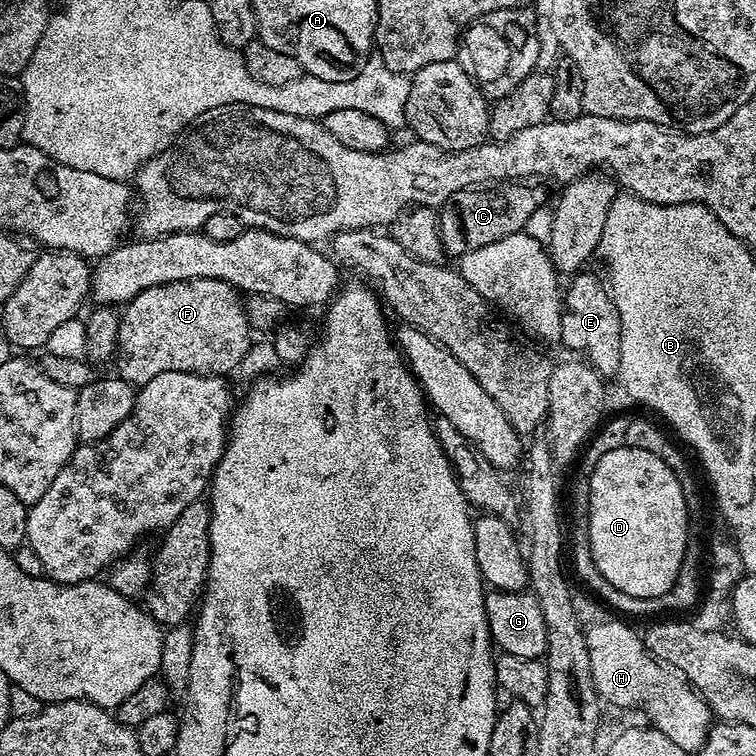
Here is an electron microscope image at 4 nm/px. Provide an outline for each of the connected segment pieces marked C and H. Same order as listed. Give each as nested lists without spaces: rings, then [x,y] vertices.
[[[508,182],[495,190],[477,186],[451,196],[438,209],[443,251],[448,254],[453,252],[453,257],[459,258],[470,250],[479,250],[482,246],[490,246],[490,242],[498,242],[498,238],[525,231],[530,214],[549,203],[547,190],[532,186],[528,182]]]
[[[606,620],[598,622],[585,629],[587,649],[590,650],[591,677],[594,678],[596,693],[608,705],[618,708],[634,708],[644,711],[644,716],[651,727],[657,728],[674,746],[682,746],[690,754],[699,753],[700,748],[706,742],[708,729],[714,723],[712,709],[706,701],[700,697],[700,693],[693,688],[681,672],[661,664],[644,644],[641,633],[636,632],[630,625],[618,620]]]

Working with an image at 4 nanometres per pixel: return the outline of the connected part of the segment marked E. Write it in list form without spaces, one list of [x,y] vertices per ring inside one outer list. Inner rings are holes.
[[[581,270],[571,277],[572,285],[562,296],[562,334],[559,343],[569,348],[569,353],[583,358],[605,378],[615,377],[620,371],[620,315],[607,283],[604,284],[589,270]]]

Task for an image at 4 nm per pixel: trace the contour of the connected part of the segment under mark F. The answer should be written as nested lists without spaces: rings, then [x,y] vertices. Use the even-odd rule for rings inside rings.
[[[210,278],[170,282],[142,290],[120,312],[120,379],[133,386],[143,386],[150,378],[167,372],[222,377],[236,372],[250,347],[250,323],[244,305],[237,289]]]

